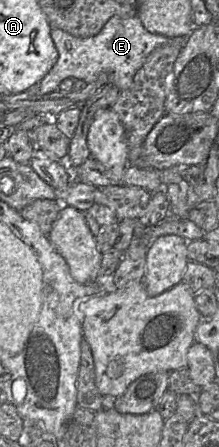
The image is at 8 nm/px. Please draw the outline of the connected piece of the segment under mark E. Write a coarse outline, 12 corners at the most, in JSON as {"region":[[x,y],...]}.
{"region":[[138,16],[111,17],[97,35],[54,27],[58,59],[36,86],[103,72],[120,91],[154,49],[186,39],[151,33]]}

